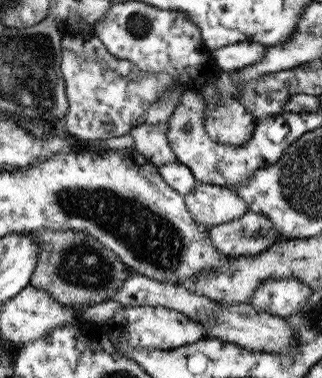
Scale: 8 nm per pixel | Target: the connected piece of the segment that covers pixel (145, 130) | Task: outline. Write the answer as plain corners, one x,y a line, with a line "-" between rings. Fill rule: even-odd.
159,121
157,125
143,123
129,131
135,141
136,150
145,155
157,167
178,162
168,144
165,133
167,129
167,121

